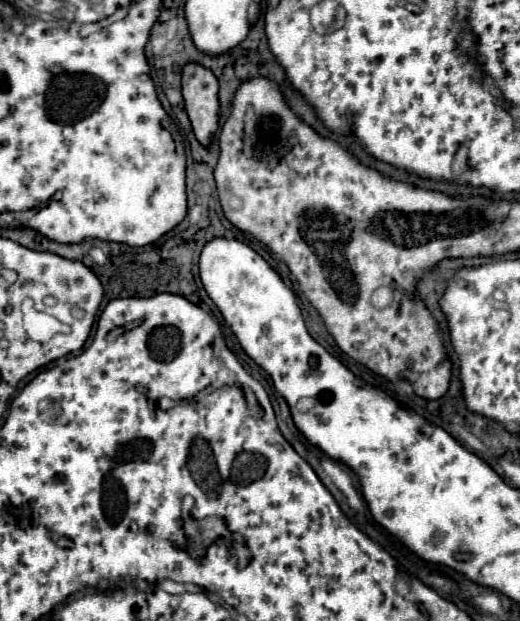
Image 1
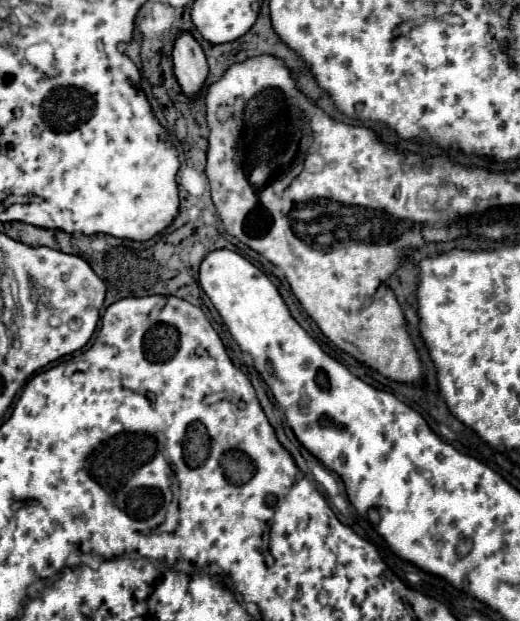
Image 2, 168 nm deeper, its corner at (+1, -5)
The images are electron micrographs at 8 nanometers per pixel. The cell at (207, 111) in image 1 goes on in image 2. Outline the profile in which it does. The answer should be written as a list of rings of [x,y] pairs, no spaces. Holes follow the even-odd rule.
[[[181,33],[173,47],[173,67],[175,77],[185,93],[185,97],[195,99],[207,81],[209,67],[201,45],[189,33]]]

